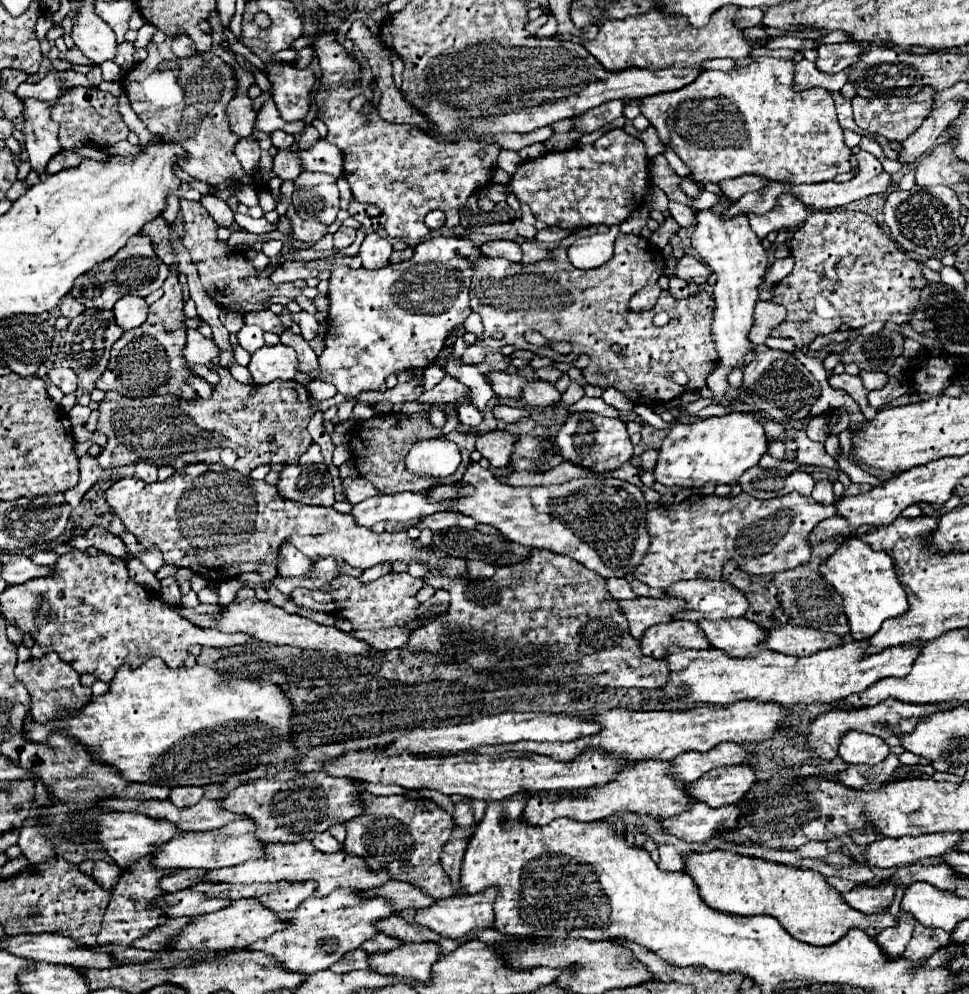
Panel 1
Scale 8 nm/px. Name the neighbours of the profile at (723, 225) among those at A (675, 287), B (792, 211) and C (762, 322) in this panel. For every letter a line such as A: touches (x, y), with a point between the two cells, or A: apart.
A: apart
B: touches (752, 228)
C: touches (752, 324)

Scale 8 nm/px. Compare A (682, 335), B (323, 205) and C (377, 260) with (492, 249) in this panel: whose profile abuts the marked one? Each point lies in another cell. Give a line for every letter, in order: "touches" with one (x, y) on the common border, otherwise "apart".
A: touches (502, 257)
B: apart
C: apart

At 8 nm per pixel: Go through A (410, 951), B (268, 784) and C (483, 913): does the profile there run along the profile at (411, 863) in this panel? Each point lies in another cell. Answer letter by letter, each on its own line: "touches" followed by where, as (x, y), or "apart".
A: apart
B: touches (363, 809)
C: touches (446, 897)

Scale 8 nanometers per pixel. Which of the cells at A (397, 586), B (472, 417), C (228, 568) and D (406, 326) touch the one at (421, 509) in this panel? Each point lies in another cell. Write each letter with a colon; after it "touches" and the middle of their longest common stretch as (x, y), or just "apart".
A: apart
B: apart
C: touches (357, 523)
D: apart

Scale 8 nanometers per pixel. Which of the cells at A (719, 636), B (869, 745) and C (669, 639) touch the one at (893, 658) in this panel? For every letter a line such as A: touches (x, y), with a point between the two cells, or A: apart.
A: touches (734, 656)
B: apart
C: touches (685, 647)

